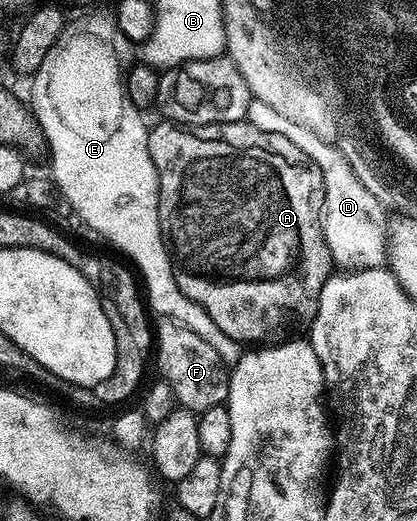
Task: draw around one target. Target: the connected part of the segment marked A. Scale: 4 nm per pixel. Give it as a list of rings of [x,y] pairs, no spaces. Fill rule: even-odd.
[[[172,120],[160,122],[161,123],[155,125],[152,124],[152,126],[149,127],[149,156],[157,170],[157,180],[159,181],[159,221],[161,222],[161,235],[165,238],[165,248],[169,250],[169,260],[173,266],[173,276],[181,292],[191,301],[195,301],[199,304],[207,313],[207,317],[211,317],[211,321],[215,321],[215,325],[219,325],[219,329],[223,329],[223,333],[227,333],[227,337],[231,337],[238,345],[269,345],[274,341],[285,341],[290,337],[296,336],[298,333],[304,332],[306,328],[312,324],[313,319],[317,315],[319,297],[321,296],[323,285],[335,271],[335,260],[328,249],[327,241],[324,237],[324,229],[322,227],[322,207],[324,205],[325,187],[324,175],[320,172],[319,165],[311,159],[307,159],[303,164],[288,162],[285,156],[273,151],[273,143],[255,143],[255,126],[251,123],[248,123],[245,127],[233,127],[231,122],[210,124],[182,124],[173,123]]]

